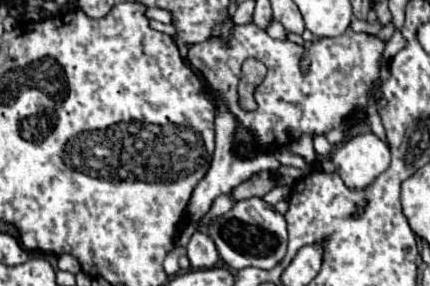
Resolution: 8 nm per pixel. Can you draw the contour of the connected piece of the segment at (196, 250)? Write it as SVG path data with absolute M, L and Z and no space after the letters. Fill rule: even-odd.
M195 232L187 244L187 258L195 270L211 268L219 260L219 252L205 232Z

